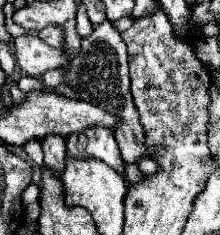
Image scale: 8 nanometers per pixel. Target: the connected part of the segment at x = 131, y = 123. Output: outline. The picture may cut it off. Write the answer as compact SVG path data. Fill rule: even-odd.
M104 20L102 24L92 28L92 34L82 38L80 52L68 62L66 68L48 70L42 76L44 84L48 88L56 86L68 86L72 88L82 100L92 102L100 106L102 110L110 112L118 118L118 124L114 128L116 142L120 146L124 162L138 162L140 158L148 156L144 148L144 130L138 120L138 110L134 106L134 98L130 94L130 76L128 76L128 54L126 44L120 38L120 32L114 28L110 20Z

